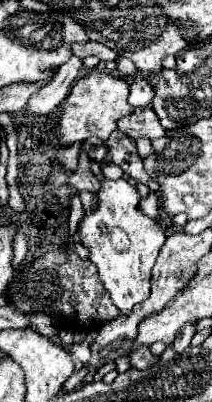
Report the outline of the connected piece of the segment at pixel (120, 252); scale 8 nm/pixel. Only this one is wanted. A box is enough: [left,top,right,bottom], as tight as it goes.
[79,178,167,314]

